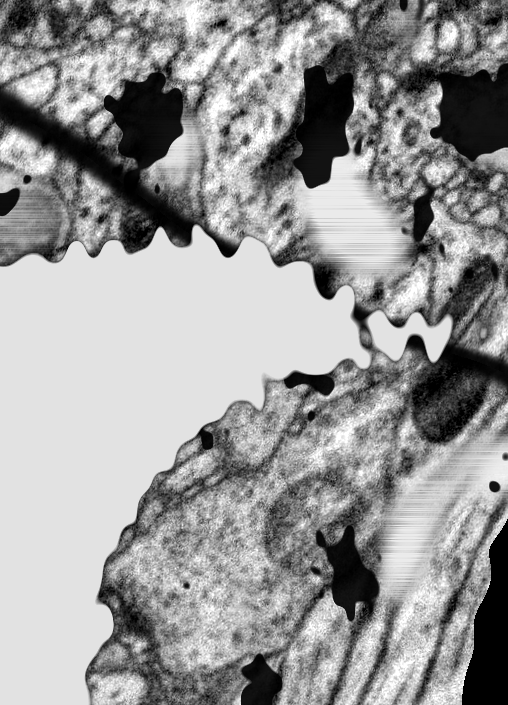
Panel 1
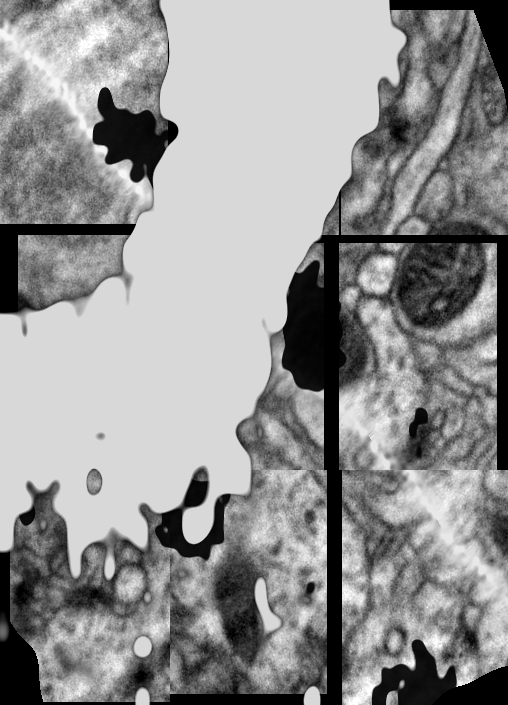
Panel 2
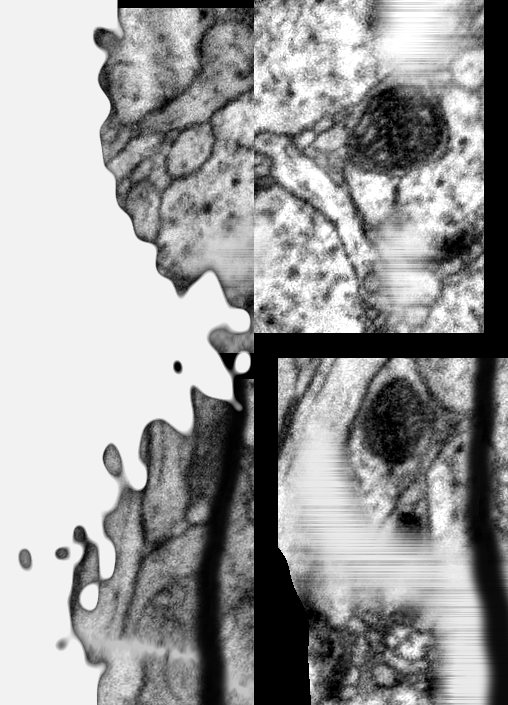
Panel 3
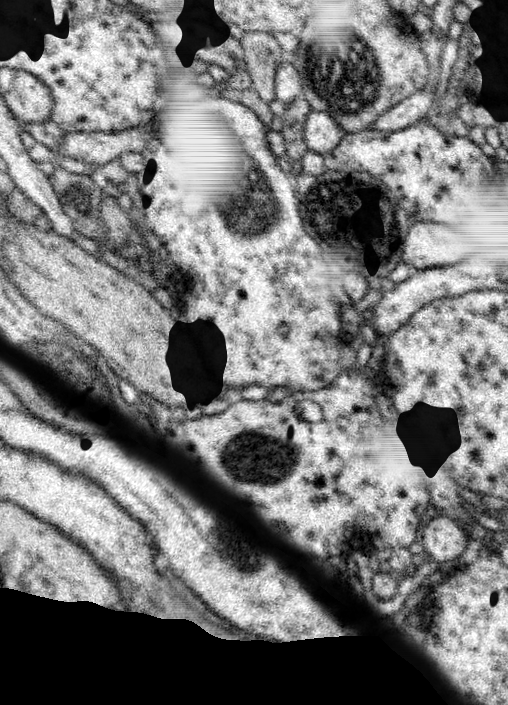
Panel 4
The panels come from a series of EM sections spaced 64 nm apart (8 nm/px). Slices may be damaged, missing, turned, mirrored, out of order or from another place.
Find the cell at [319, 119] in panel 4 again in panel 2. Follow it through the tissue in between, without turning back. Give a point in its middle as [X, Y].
[374, 274]

